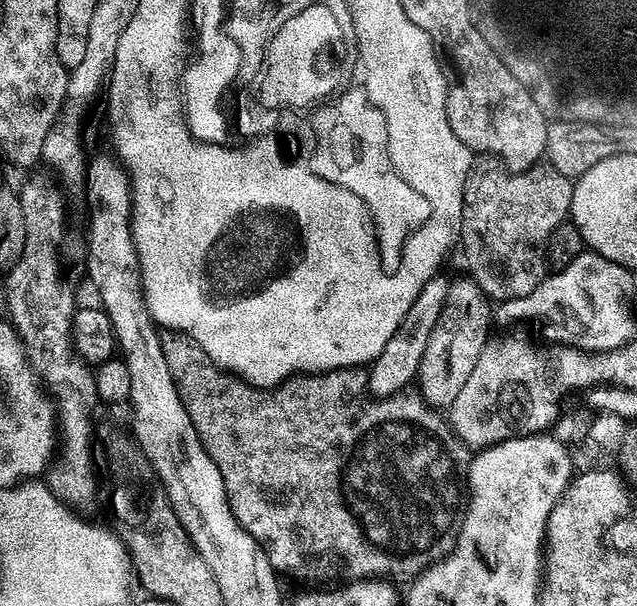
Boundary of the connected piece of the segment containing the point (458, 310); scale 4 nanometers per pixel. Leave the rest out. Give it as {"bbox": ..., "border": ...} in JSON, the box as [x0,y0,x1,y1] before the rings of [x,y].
{"bbox":[415,280,490,408],"border":[[[455,280],[450,283],[447,304],[443,304],[443,312],[435,324],[435,332],[431,332],[431,340],[427,340],[427,352],[423,352],[423,360],[419,364],[419,372],[415,379],[416,385],[421,385],[420,393],[427,399],[429,405],[438,408],[448,408],[455,400],[455,396],[459,396],[463,384],[467,384],[467,376],[475,372],[475,364],[481,359],[481,354],[487,348],[485,340],[489,336],[487,330],[489,328],[490,299],[486,298],[485,293],[480,290],[476,282],[464,281]]]}

